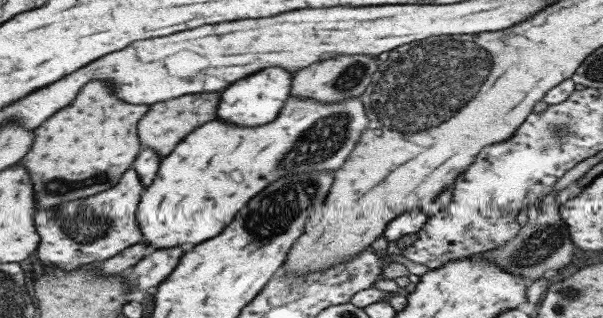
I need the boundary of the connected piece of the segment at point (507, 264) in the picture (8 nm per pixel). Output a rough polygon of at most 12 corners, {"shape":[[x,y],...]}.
{"shape":[[556,202],[526,223],[487,258],[530,283],[572,259]]}

